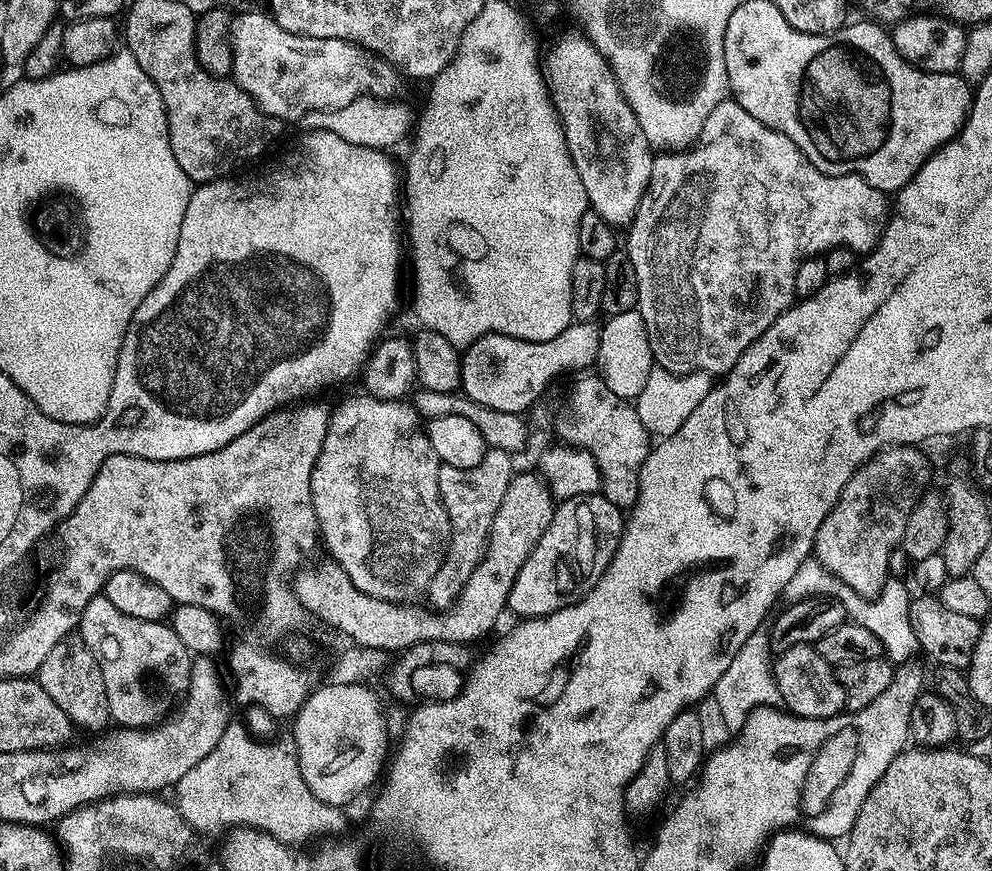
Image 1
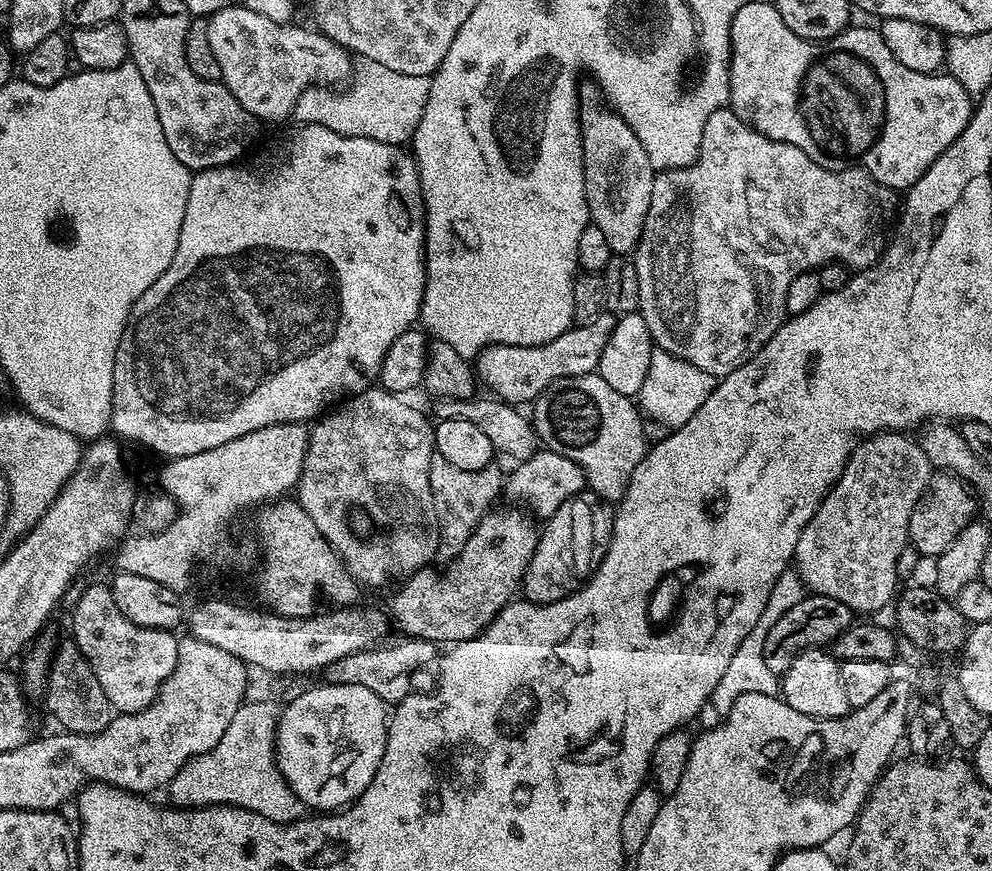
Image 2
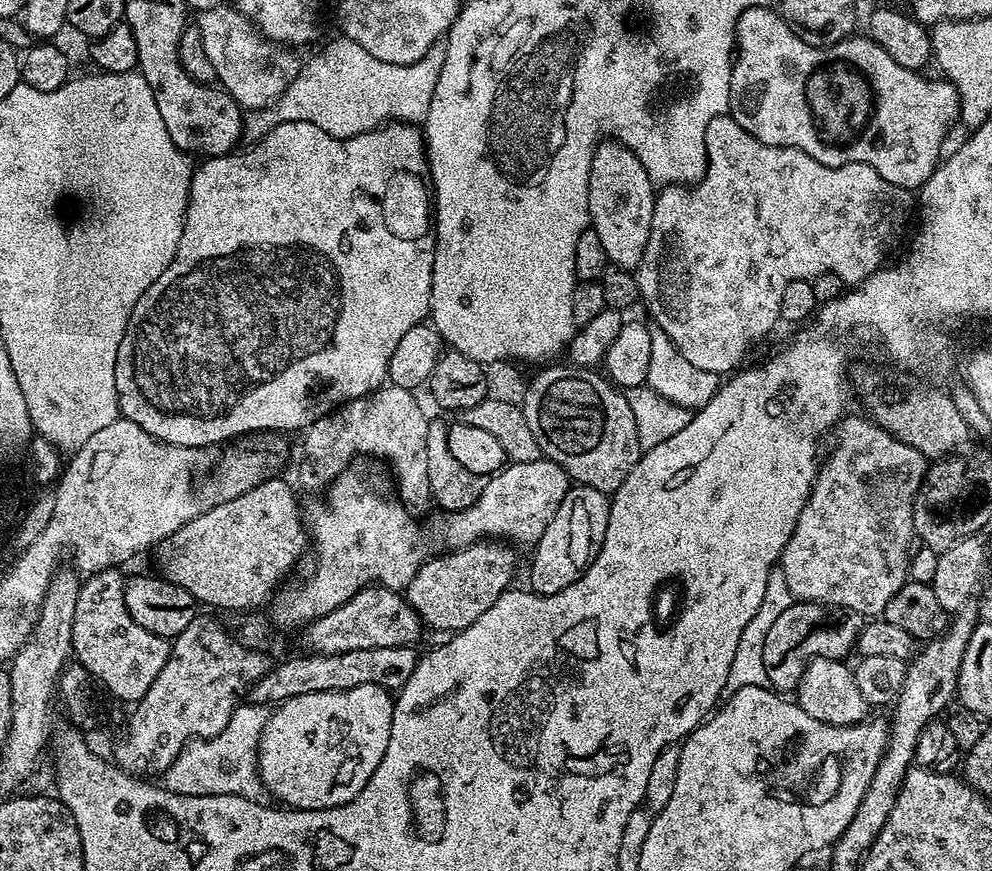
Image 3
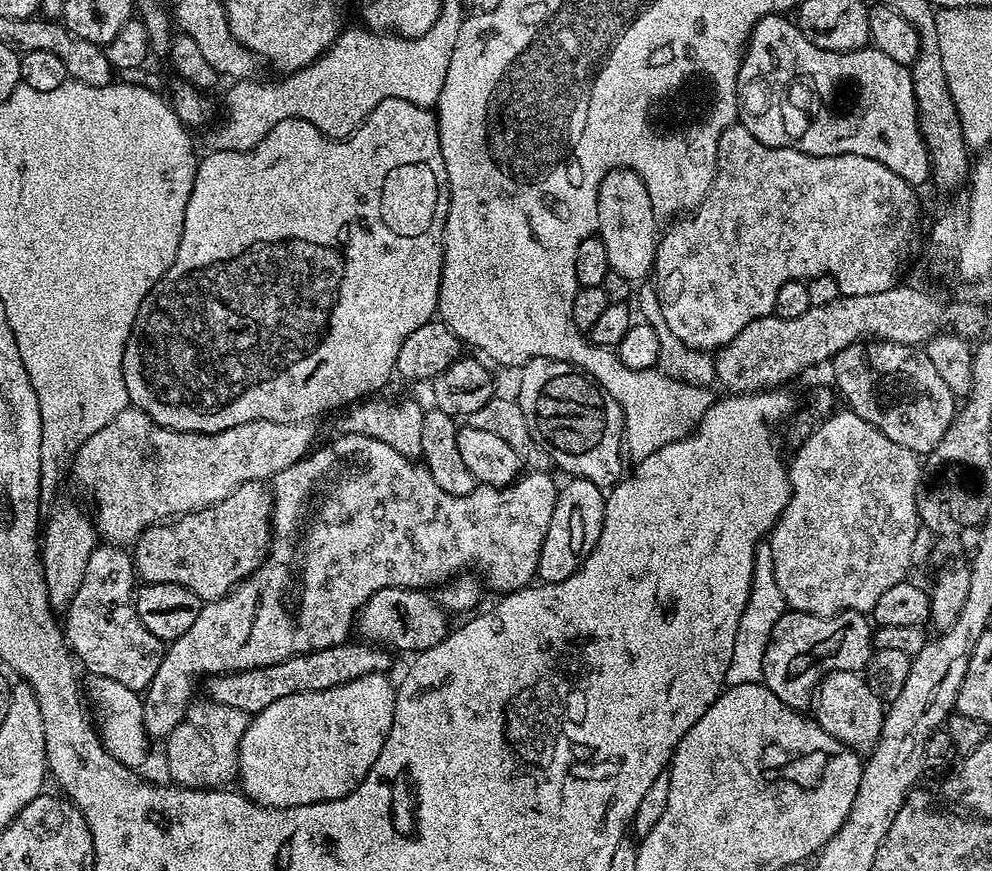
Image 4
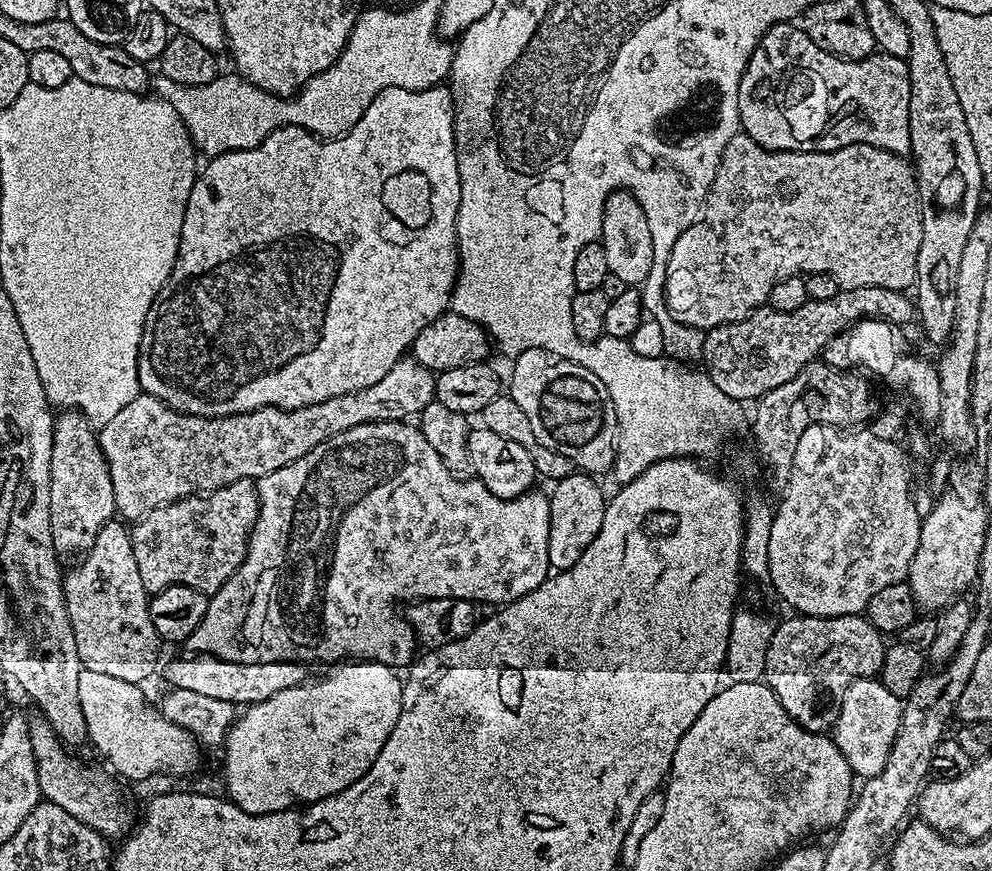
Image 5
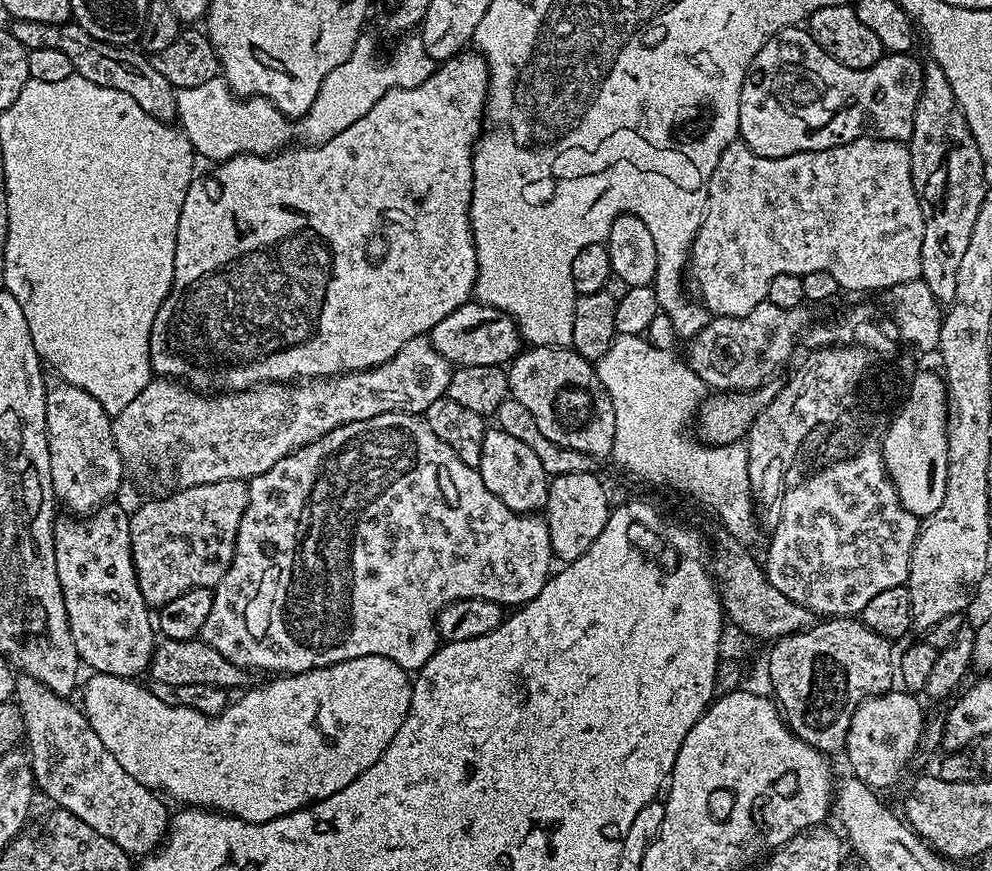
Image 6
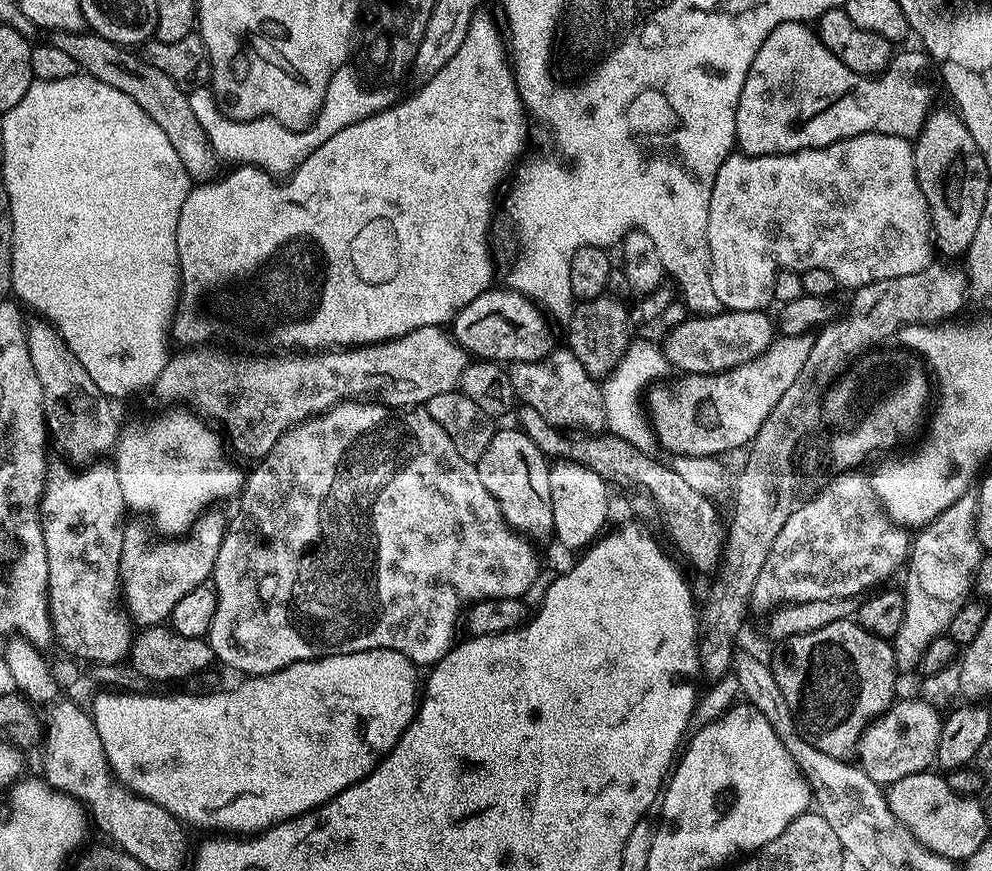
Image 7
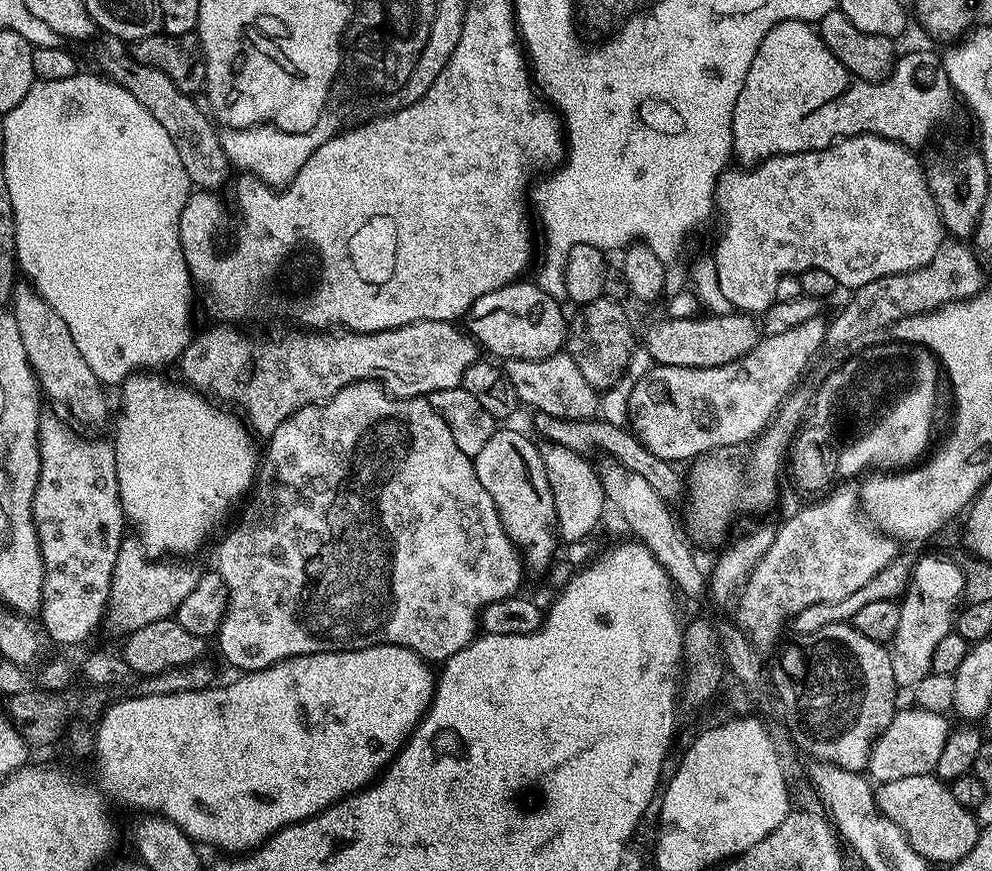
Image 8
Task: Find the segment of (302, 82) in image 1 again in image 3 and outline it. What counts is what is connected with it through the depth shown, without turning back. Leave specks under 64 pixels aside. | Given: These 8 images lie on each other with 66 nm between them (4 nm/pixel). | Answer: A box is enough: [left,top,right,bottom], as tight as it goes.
[194,2,302,109]

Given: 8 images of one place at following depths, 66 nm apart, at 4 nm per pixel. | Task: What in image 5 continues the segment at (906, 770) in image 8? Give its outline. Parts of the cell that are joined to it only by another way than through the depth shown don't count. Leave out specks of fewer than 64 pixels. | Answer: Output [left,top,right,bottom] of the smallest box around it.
[830,678,904,777]

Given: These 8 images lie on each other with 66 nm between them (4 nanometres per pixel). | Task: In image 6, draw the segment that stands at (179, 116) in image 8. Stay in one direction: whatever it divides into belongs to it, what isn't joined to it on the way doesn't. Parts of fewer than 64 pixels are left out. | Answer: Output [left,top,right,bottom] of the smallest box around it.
[9,20,176,123]

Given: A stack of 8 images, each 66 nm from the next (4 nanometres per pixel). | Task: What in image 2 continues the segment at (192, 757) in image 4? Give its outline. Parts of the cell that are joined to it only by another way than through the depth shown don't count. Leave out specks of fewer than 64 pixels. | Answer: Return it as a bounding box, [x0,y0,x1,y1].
[166,700,306,824]

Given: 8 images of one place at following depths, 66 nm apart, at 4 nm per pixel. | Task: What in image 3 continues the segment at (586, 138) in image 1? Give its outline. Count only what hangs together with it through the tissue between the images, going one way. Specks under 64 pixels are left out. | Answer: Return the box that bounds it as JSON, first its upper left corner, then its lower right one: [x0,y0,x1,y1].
[588,142,657,270]

